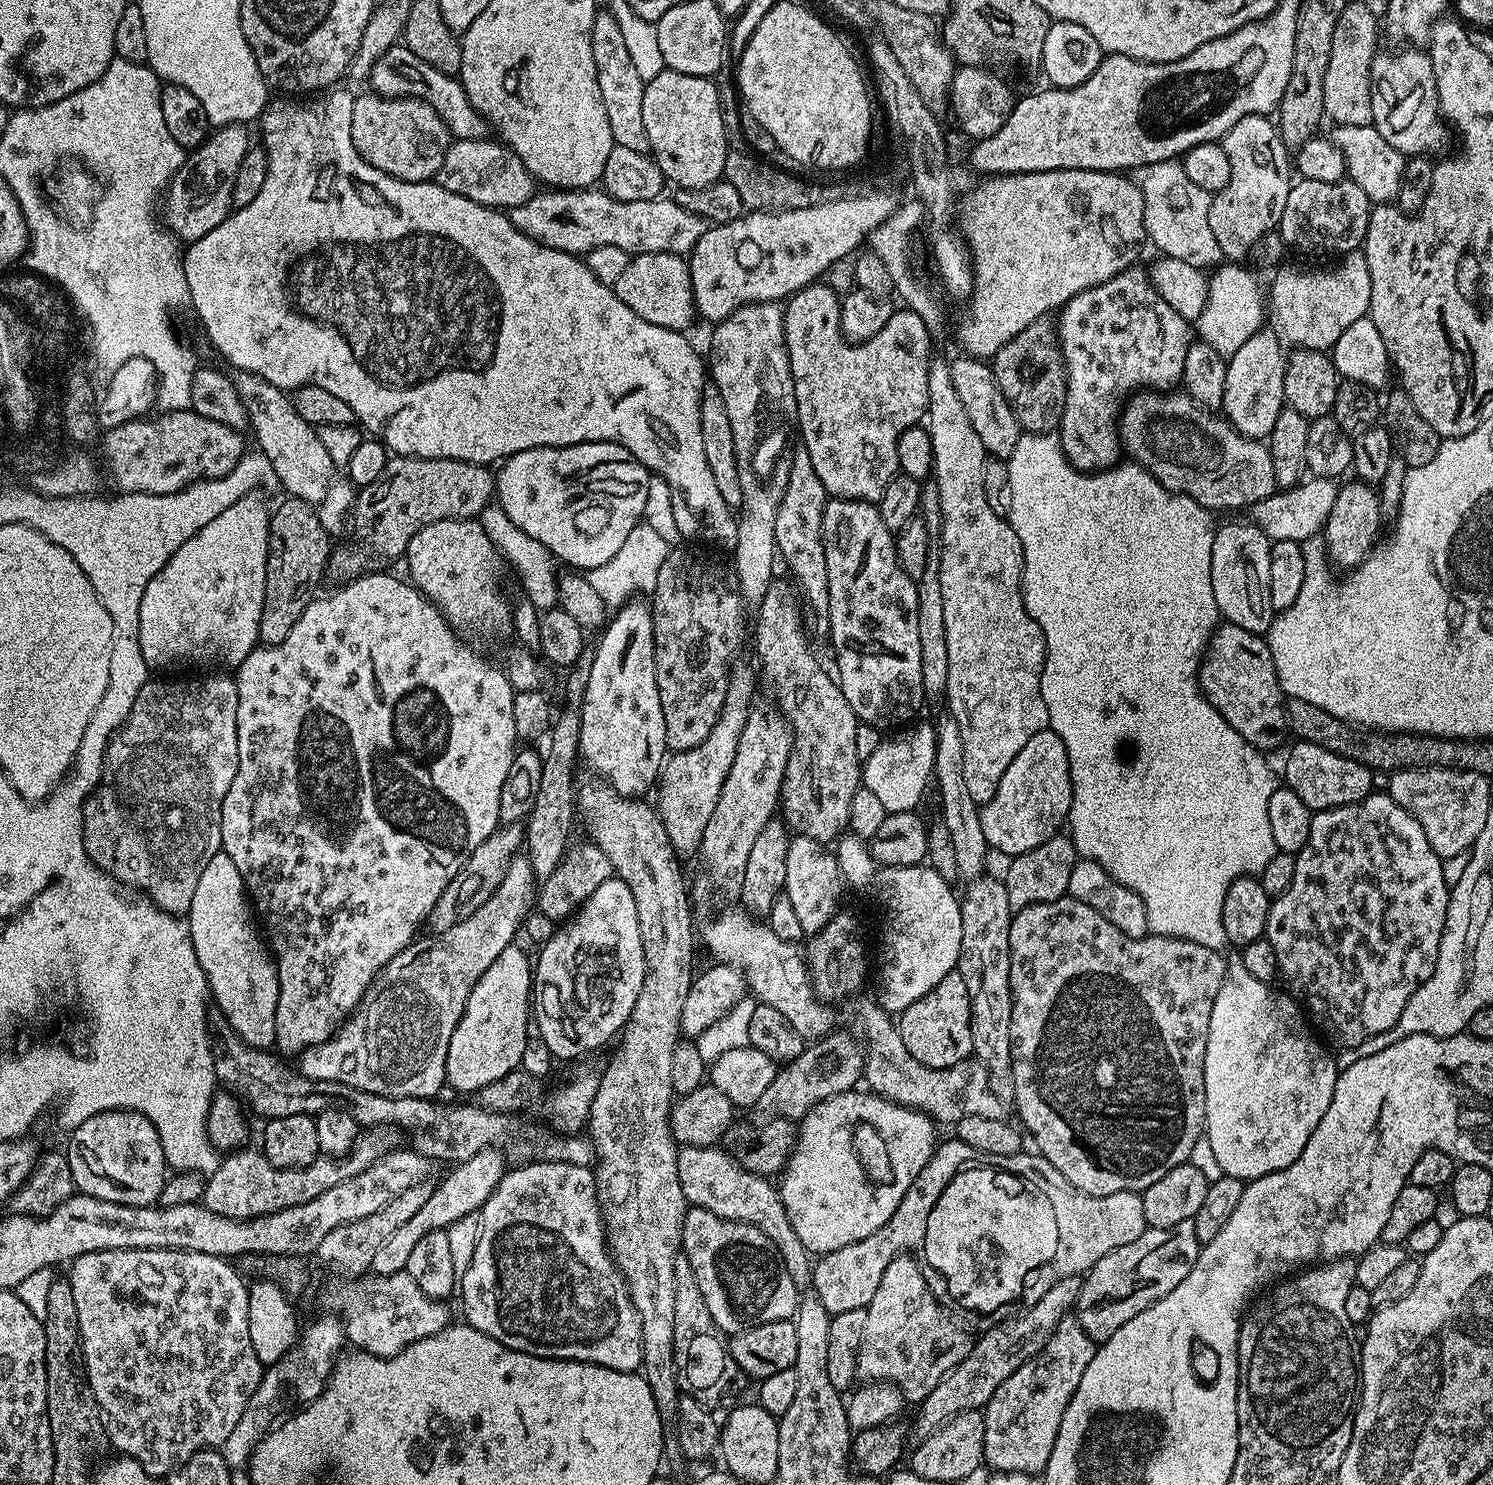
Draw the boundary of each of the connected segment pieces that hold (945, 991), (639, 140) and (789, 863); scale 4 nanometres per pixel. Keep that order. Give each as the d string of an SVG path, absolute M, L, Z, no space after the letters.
M953 970L923 996L918 998L905 1012L899 1013L898 1027L906 1050L931 1068L953 1068L973 1055L972 1051L972 1007L970 990L966 990L966 978L959 970Z
M597 11L592 27L592 49L594 62L592 65L598 70L598 90L602 90L602 102L606 105L606 118L610 118L610 136L613 145L626 150L638 150L642 153L649 151L646 126L642 122L642 94L646 81L638 78L638 70L634 70L634 61L626 51L626 42L622 42L622 30L618 30L618 22L611 11Z
M796 836L789 843L786 854L784 892L790 898L790 902L794 902L794 910L798 919L802 921L802 930L806 934L822 930L824 923L838 910L836 899L840 896L840 888L842 889L840 867L835 855L824 848L827 847L819 840Z

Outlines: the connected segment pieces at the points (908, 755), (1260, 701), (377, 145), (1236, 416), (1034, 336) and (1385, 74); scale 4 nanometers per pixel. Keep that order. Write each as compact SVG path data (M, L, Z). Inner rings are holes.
M920 722L911 723L890 737L888 735L881 739L874 753L870 754L870 758L863 761L862 764L862 782L863 785L873 790L882 801L882 806L888 812L909 812L913 811L922 798L924 790L929 782L931 783L936 764L936 729L933 723Z
M1227 622L1221 625L1221 628L1213 636L1211 633L1206 640L1198 673L1201 693L1208 699L1210 706L1214 706L1214 710L1218 710L1218 714L1222 714L1222 718L1230 726L1234 726L1234 730L1238 730L1242 738L1246 738L1248 744L1260 750L1272 748L1280 736L1280 731L1285 731L1286 728L1286 700L1285 697L1280 697L1280 679L1276 673L1274 658L1268 649L1268 641L1263 635L1242 630L1242 626Z
M365 92L365 96L353 99L350 114L350 138L360 157L370 166L406 182L418 184L436 178L447 156L450 133L434 106L415 98Z
M1363 251L1349 252L1339 261L1336 272L1303 272L1300 268L1275 269L1270 298L1270 324L1261 327L1241 349L1227 357L1226 394L1222 409L1226 419L1244 436L1263 441L1271 437L1278 414L1286 407L1284 398L1285 349L1280 349L1281 332L1292 346L1331 349L1342 338L1346 326L1365 319L1370 306L1370 270Z
M1051 315L1040 316L1022 334L1014 334L1002 350L998 350L991 357L992 373L998 382L998 390L1006 398L1006 402L1014 410L1016 421L1024 432L1056 432L1060 426L1060 419L1066 406L1066 390L1068 376L1064 373L1064 357L1060 355L1058 347L1058 324Z
M1408 50L1412 52L1404 52L1401 56L1391 56L1390 53L1381 51L1374 58L1372 63L1372 123L1371 127L1378 130L1378 134L1382 134L1382 138L1386 138L1386 142L1390 142L1390 146L1394 146L1394 150L1398 150L1405 158L1413 156L1422 156L1425 154L1433 154L1432 152L1440 152L1448 144L1449 125L1446 123L1438 102L1438 90L1436 89L1436 79L1434 78L1434 70L1432 69L1432 60L1428 57L1427 51L1424 50Z

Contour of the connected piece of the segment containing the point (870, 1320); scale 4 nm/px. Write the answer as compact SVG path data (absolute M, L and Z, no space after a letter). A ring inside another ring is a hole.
M901 1254L889 1262L878 1290L874 1290L874 1298L868 1303L856 1378L860 1382L887 1381L900 1389L905 1401L919 1402L926 1399L934 1386L938 1386L942 1377L962 1363L970 1339L944 1313L924 1277L925 1269L910 1257Z

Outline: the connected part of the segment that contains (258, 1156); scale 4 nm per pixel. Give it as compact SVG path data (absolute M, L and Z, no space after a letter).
M376 1126L361 1135L347 1156L333 1158L321 1154L316 1157L314 1162L310 1162L301 1168L279 1168L271 1164L265 1158L263 1151L260 1150L256 1150L256 1152L236 1150L231 1154L225 1155L221 1159L216 1173L207 1177L202 1202L207 1208L215 1212L221 1212L224 1216L233 1216L235 1220L251 1220L253 1216L268 1216L271 1212L286 1210L290 1206L298 1206L302 1202L310 1202L310 1198L318 1198L318 1194L330 1190L330 1186L338 1186L338 1182L358 1174L373 1164L379 1156L383 1156L385 1152L395 1149L399 1145L396 1143L400 1139L402 1139L402 1136L397 1129L391 1126Z

